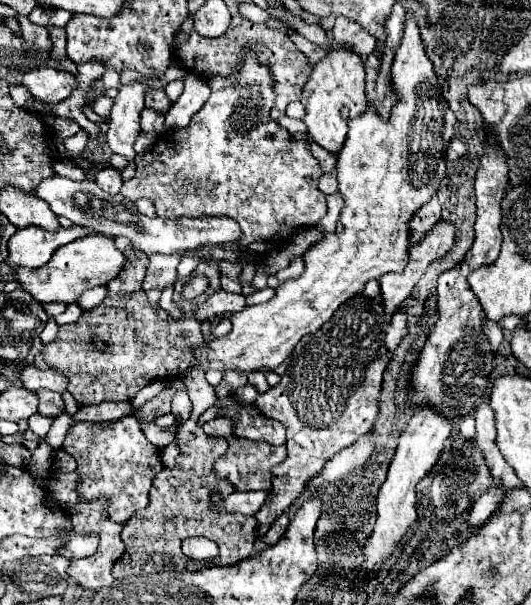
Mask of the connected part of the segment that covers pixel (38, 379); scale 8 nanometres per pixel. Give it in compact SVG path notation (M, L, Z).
M35 364L25 366L25 370L21 370L21 382L31 392L37 392L41 388L55 390L55 392L65 392L65 388L67 388L65 380L67 378L53 372L51 368L39 368Z

